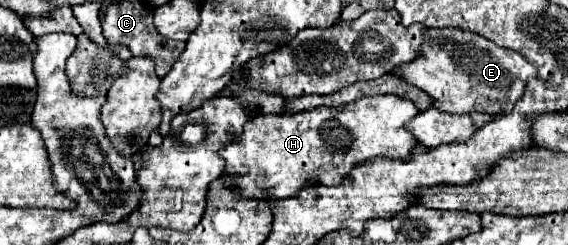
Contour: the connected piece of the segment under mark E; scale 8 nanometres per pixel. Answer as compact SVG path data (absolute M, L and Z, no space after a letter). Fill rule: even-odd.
M455 27L427 29L421 45L421 55L409 65L401 65L393 71L409 85L419 87L433 99L433 107L447 113L489 113L497 115L503 105L511 103L511 89L517 81L537 77L537 67L529 63L521 53L495 45L493 41ZM501 97L503 101L497 101Z

